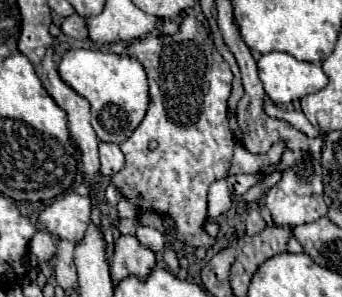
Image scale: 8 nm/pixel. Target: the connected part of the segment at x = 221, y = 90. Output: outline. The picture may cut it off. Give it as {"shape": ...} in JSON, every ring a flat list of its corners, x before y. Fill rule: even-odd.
{"shape":[[186,16,180,24,180,32,176,36,146,36,142,40,136,40,126,50,130,56,138,58,148,74,150,82,150,106,140,122,140,126,134,130,134,134,120,146,126,156,126,166,122,172,114,174,110,184,118,188,118,192,136,204,142,212,156,212,156,214,168,214,176,224,176,236,188,244,190,248,210,248,216,238,210,236,204,230,204,222,208,218,208,204,206,204,206,192,208,186,214,180,226,178,228,168,232,162,232,150,234,150,234,136,230,132,228,120,226,120,226,106,232,90,232,72,224,58,216,52,212,38,208,36,206,28,198,24,196,18],[150,142,156,142,158,146,150,150]]}

